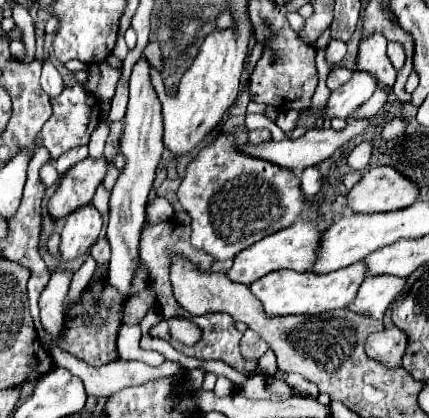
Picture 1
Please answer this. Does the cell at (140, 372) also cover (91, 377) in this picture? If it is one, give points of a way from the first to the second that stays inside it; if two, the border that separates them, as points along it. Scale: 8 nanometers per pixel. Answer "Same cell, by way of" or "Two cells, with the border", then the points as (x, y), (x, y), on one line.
Same cell, by way of (115, 375)

